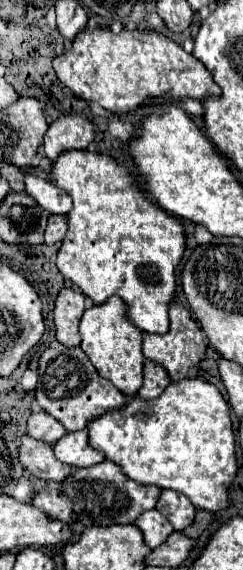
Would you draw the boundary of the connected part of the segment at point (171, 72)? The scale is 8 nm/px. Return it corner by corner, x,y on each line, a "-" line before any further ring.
86,27
66,51
54,55
54,71
78,97
96,101
112,113
126,113
150,97
196,97
202,101
204,97
220,95
220,87
212,81
202,61
186,53
164,33
148,29
122,29
120,33
112,33
108,27

